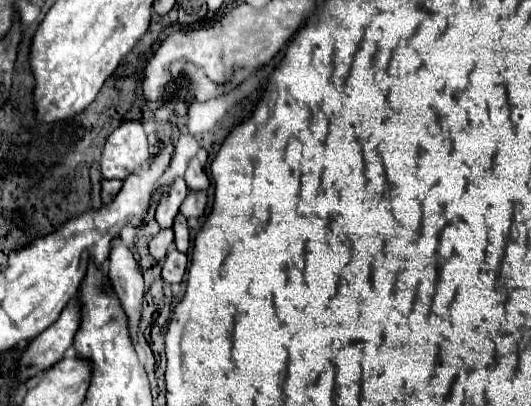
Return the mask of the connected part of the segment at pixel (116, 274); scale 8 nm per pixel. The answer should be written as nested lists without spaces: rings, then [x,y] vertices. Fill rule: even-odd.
[[[121,239],[113,241],[113,251],[109,255],[109,281],[115,289],[115,293],[121,299],[123,311],[129,321],[129,333],[135,339],[139,321],[141,321],[141,303],[143,303],[143,275],[139,271],[137,261],[133,259],[127,245],[121,243]]]

